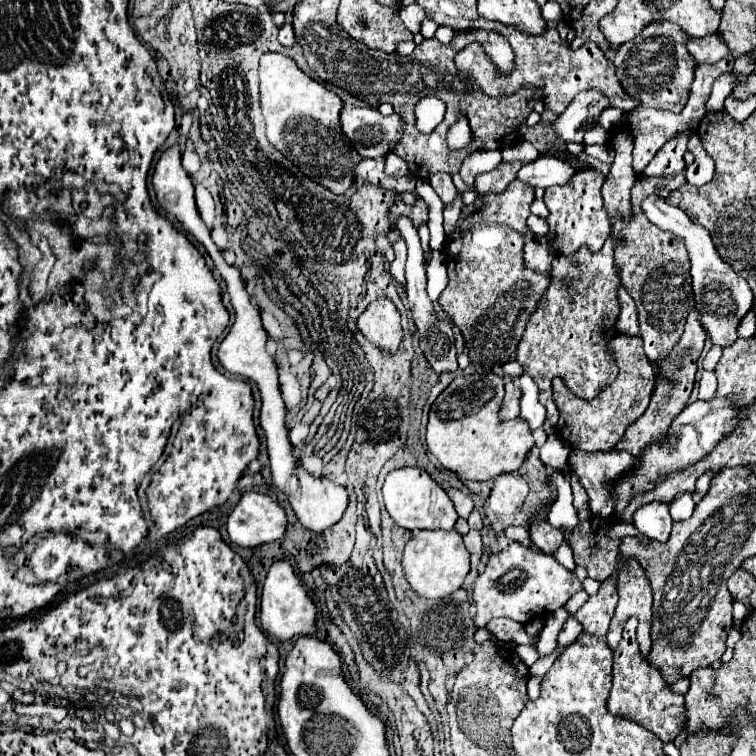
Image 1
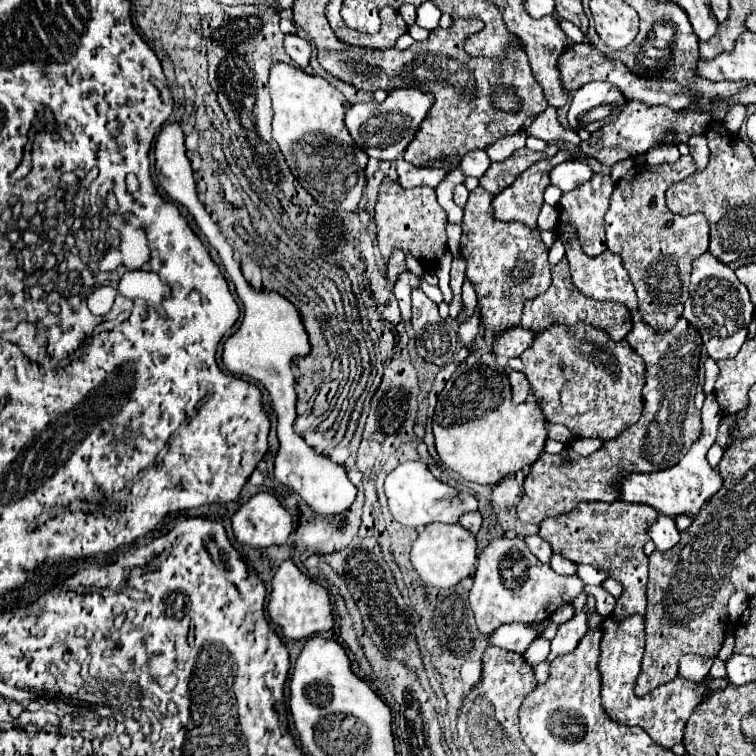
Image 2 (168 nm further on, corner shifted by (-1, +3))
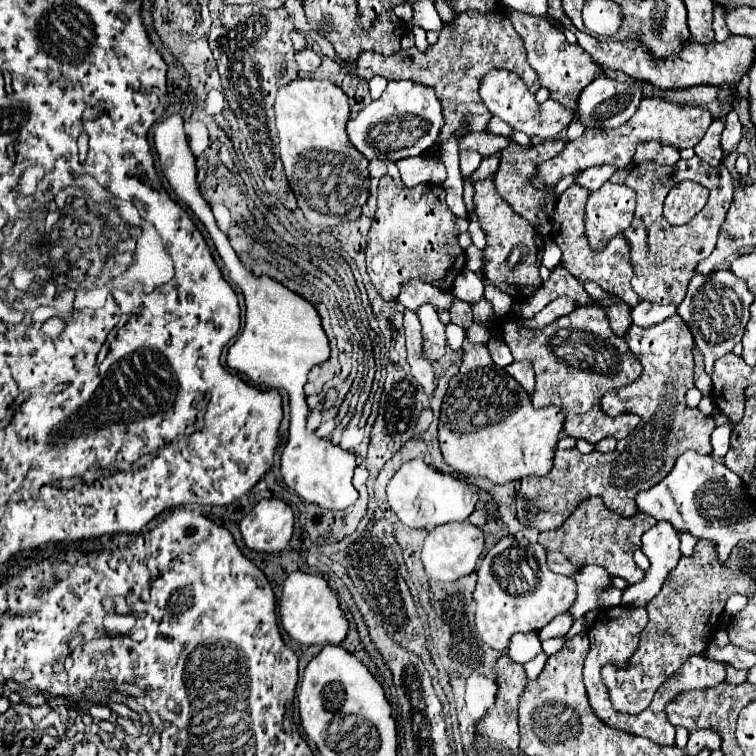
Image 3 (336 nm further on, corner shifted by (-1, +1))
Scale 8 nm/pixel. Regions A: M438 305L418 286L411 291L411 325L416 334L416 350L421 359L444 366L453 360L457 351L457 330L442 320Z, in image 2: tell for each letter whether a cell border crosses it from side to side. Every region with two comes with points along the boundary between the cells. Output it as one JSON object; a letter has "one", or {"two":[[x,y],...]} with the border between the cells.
{"A":"one"}

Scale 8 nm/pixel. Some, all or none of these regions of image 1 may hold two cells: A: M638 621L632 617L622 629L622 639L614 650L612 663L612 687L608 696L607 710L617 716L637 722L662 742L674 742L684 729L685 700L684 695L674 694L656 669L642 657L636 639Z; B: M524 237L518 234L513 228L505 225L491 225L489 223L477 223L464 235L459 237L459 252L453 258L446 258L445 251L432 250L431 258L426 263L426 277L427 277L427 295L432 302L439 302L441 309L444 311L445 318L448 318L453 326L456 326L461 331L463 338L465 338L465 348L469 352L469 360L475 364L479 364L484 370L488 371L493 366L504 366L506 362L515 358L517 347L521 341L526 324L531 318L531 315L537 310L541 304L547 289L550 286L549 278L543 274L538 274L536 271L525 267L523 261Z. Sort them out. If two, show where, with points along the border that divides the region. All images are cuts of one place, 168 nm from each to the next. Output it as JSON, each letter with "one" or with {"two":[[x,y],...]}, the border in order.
{"A":"one","B":{"two":[[446,258],[447,280],[445,287],[438,296],[438,301]]}}

